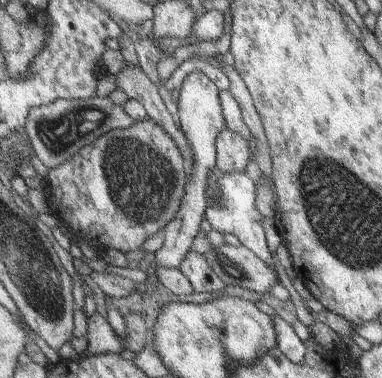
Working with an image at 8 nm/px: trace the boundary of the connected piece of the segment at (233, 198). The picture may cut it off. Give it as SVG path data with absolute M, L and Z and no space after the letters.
M244 172L217 173L216 175L216 204L207 206L205 218L211 229L224 233L231 233L255 256L264 261L274 272L275 268L271 262L271 255L265 244L265 234L261 226L262 215L255 208L253 200L256 197L255 183Z

